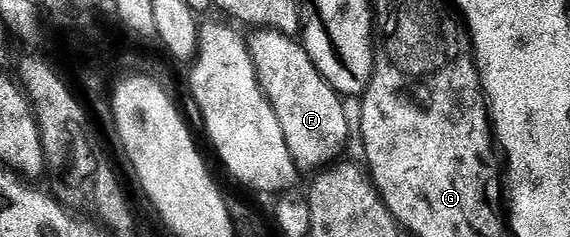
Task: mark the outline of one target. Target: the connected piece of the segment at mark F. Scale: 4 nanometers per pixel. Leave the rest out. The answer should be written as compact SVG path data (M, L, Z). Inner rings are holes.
M256 29L255 35L250 35L249 49L251 59L255 65L255 71L259 77L265 96L271 107L277 112L277 120L281 124L281 132L285 132L285 144L291 153L291 161L296 167L303 170L318 171L326 168L336 161L339 149L349 142L345 115L342 111L343 98L338 90L329 85L321 76L321 72L313 64L311 57L307 55L307 49L303 47L292 35L282 34L276 30Z

